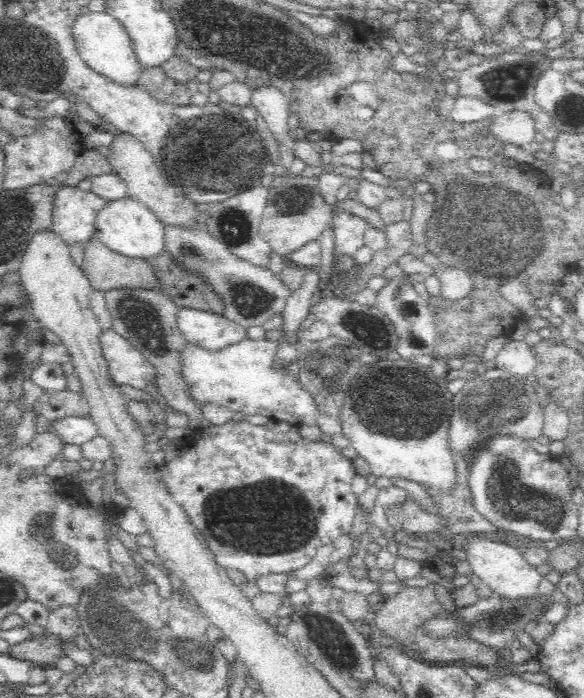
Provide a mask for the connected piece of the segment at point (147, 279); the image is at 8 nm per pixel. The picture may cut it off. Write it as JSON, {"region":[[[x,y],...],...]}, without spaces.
{"region":[[[95,237],[84,244],[81,269],[94,292],[112,288],[161,288],[145,259],[115,253]]]}

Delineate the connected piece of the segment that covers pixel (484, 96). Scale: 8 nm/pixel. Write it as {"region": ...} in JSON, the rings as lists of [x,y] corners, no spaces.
{"region":[[[518,52],[496,53],[479,64],[470,66],[453,75],[460,86],[460,96],[474,97],[491,104],[500,112],[520,111],[526,113],[535,132],[540,132],[547,141],[554,142],[560,132],[556,132],[552,125],[552,117],[544,112],[535,101],[535,88],[538,80],[551,69],[551,58],[546,54],[532,52],[532,54],[518,54]]]}

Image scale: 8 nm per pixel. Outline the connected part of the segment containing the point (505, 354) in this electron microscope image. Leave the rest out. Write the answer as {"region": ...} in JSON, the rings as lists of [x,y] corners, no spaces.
{"region":[[[513,339],[499,350],[494,359],[484,362],[484,366],[489,370],[490,366],[494,365],[514,377],[527,379],[532,379],[536,364],[536,358],[530,353],[530,346],[524,340]]]}

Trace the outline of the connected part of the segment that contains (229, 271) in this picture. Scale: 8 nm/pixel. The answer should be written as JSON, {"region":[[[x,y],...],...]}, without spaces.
{"region":[[[163,224],[162,231],[164,231],[165,250],[174,255],[182,266],[204,274],[214,291],[222,295],[226,304],[223,316],[228,320],[248,329],[250,326],[262,326],[269,318],[284,310],[291,291],[269,268],[238,258],[238,255],[226,250],[223,242],[216,240],[202,228]]]}

